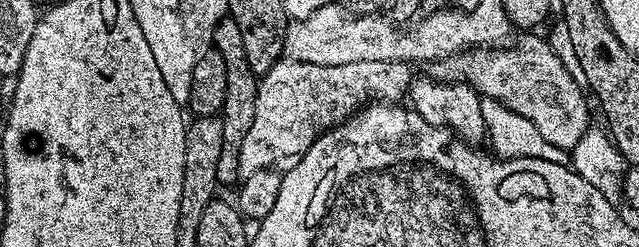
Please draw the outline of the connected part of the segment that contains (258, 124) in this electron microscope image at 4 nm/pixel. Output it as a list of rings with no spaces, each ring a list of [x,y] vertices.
[[[278,60],[259,80],[257,90],[257,114],[253,114],[253,126],[239,144],[239,171],[243,176],[262,168],[286,170],[319,136],[345,123],[350,116],[366,108],[368,104],[399,102],[408,95],[413,73],[412,65],[402,60],[387,62],[348,62],[346,66],[317,66],[300,60]]]

